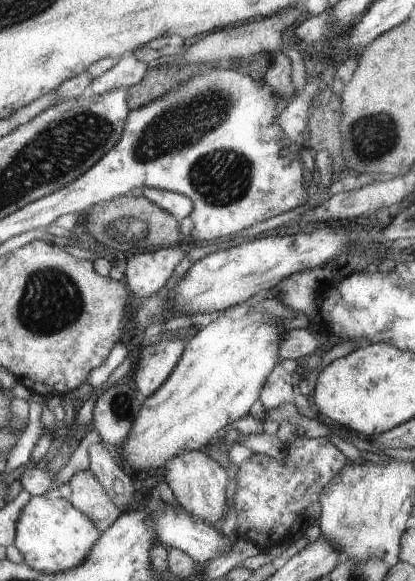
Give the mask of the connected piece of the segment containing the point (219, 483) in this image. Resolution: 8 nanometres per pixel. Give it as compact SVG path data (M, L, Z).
M207 450L183 451L181 455L173 457L167 463L164 478L183 509L190 511L193 517L219 527L228 509L225 489L229 483L229 475L224 467L211 459Z

